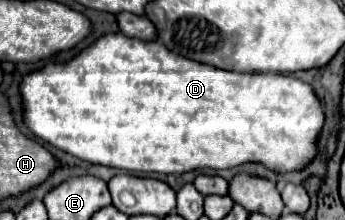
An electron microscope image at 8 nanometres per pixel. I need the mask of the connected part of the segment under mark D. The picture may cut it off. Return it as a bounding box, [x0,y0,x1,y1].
[21,33,325,175]

